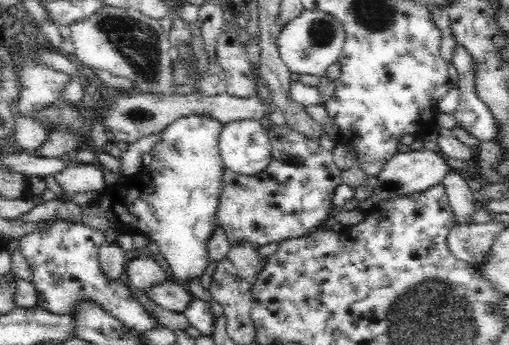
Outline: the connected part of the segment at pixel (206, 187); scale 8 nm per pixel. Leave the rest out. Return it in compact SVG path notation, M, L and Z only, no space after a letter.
M210 116L176 119L159 133L158 141L151 149L152 165L140 175L126 179L128 185L118 191L113 186L110 189L106 186L106 195L96 207L80 209L73 201L62 203L56 198L38 204L18 218L24 223L36 223L52 215L62 215L64 220L80 221L76 215L82 211L82 223L98 230L106 229L108 225L116 229L138 229L138 232L146 233L146 237L150 235L158 243L159 253L167 259L176 279L186 283L194 279L200 281L210 265L207 243L217 224L216 208L225 166L219 154L219 135L222 130L223 123L210 119Z

